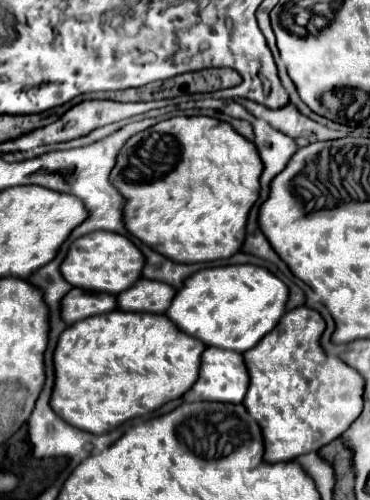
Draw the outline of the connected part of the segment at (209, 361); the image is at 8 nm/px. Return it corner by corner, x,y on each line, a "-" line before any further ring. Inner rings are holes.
207,347
201,355
199,377
183,395
183,401
241,403
247,393
247,383
249,375
241,353

